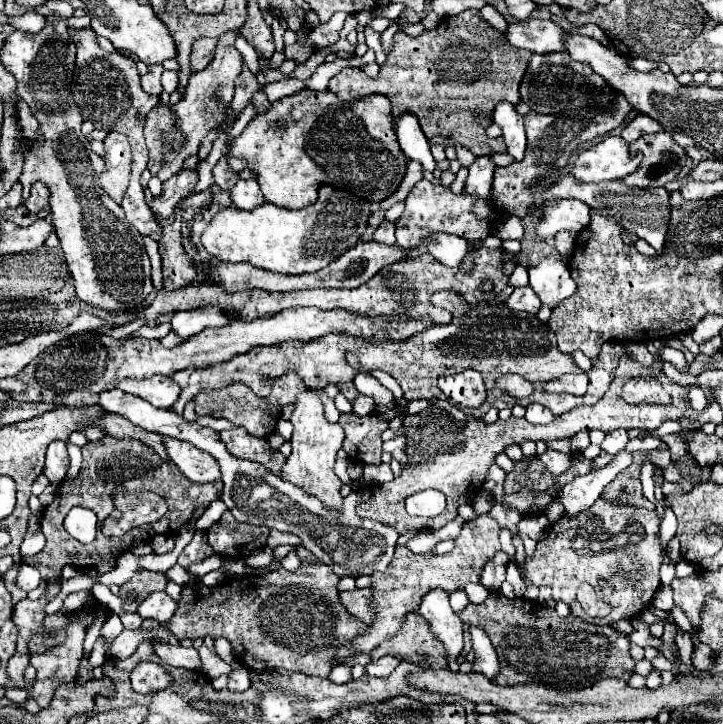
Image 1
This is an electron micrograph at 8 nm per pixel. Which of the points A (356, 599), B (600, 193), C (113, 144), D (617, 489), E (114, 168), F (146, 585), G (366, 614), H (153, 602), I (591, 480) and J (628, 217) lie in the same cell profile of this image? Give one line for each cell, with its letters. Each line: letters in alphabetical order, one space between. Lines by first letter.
A G
B J
C E
D
F
H
I

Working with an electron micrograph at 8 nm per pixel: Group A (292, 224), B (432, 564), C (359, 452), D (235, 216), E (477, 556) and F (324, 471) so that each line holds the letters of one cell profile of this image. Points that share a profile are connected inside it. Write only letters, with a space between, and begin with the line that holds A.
A D
B E
C
F

